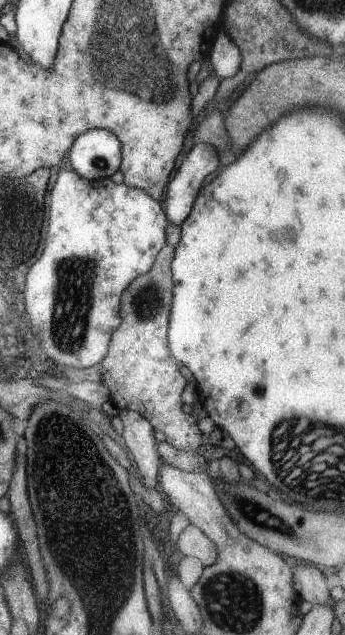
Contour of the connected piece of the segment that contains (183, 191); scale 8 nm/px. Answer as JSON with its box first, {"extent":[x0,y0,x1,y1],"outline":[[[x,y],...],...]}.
{"extent":[165,143,220,226],"outline":[[[198,143],[181,163],[181,169],[168,183],[165,213],[169,223],[180,226],[191,213],[203,181],[220,165],[217,149],[209,143]]]}

